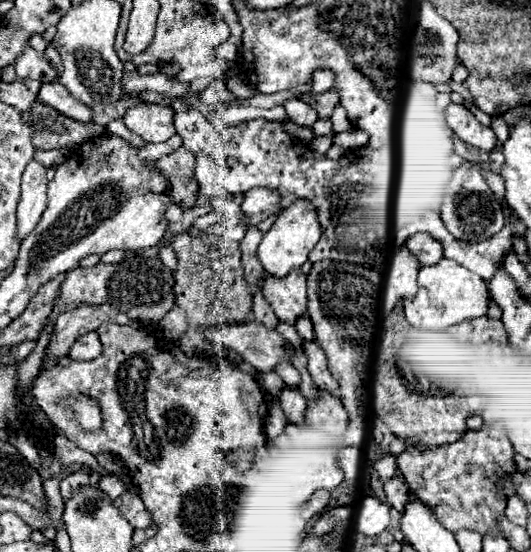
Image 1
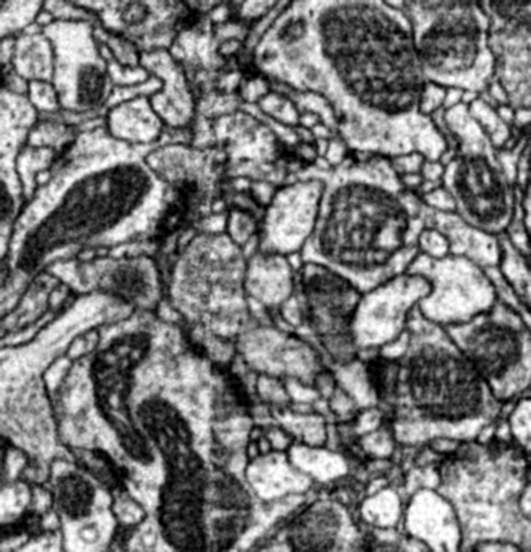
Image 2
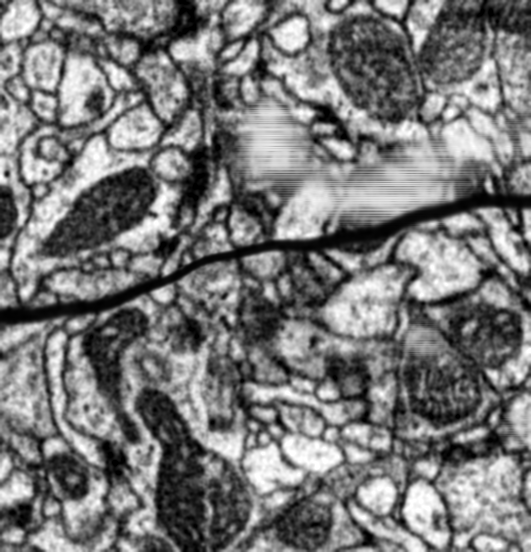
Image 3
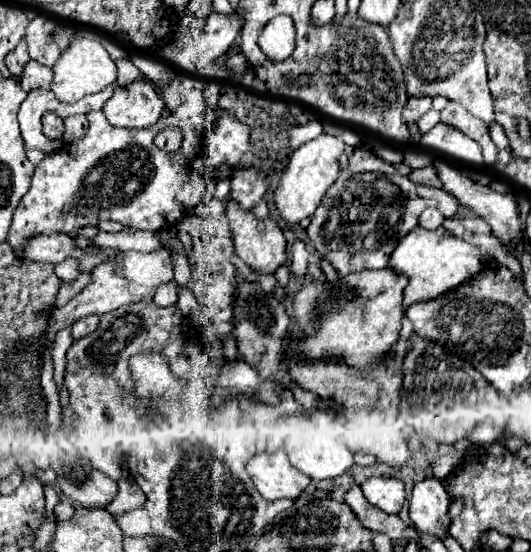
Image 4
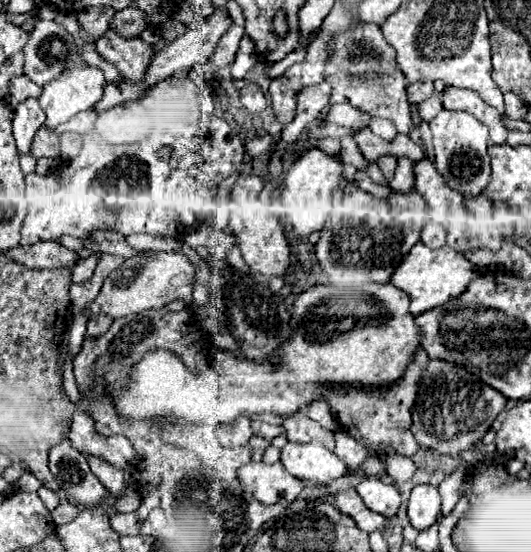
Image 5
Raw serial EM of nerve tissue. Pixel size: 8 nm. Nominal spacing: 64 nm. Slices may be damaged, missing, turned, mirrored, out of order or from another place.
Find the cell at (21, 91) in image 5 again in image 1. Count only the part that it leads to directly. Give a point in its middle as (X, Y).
(56, 95)

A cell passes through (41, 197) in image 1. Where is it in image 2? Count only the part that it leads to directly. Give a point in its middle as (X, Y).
(33, 160)

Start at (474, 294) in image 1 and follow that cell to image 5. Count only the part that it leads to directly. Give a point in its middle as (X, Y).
(432, 278)

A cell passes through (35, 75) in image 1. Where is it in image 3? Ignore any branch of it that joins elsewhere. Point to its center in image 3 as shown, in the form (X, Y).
(42, 64)

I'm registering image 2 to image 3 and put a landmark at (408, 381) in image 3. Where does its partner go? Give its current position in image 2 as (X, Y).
(410, 392)

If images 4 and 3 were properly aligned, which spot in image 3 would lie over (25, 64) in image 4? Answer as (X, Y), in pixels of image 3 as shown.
(26, 91)

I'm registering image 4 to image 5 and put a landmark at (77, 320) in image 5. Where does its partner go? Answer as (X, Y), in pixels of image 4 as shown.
(68, 312)

